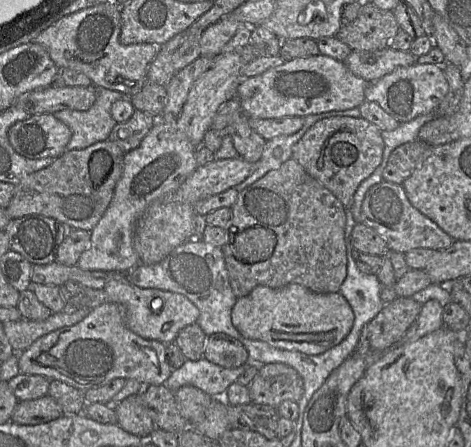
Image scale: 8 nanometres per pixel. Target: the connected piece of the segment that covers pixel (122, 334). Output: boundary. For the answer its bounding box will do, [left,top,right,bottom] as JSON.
[16,302,174,392]

